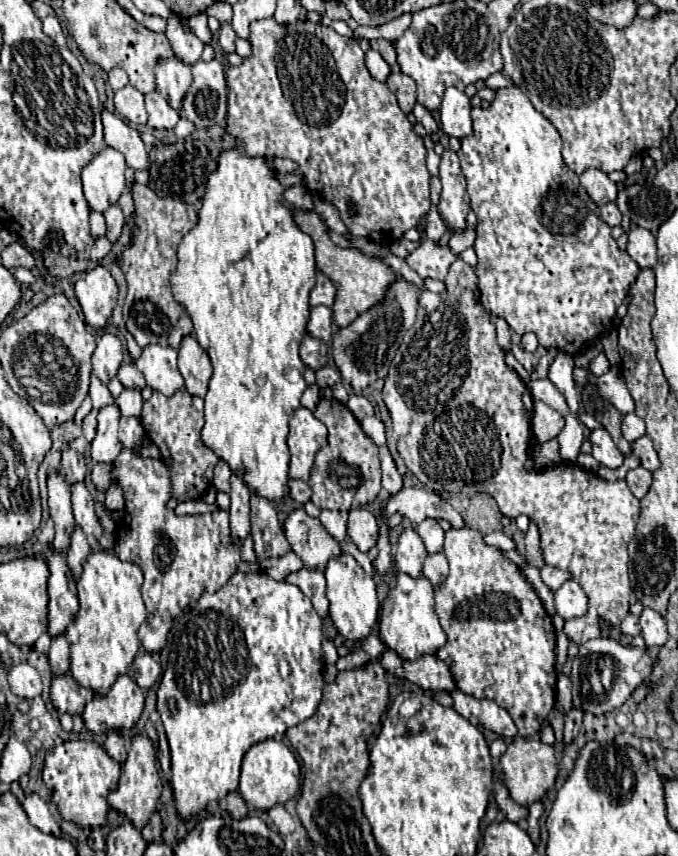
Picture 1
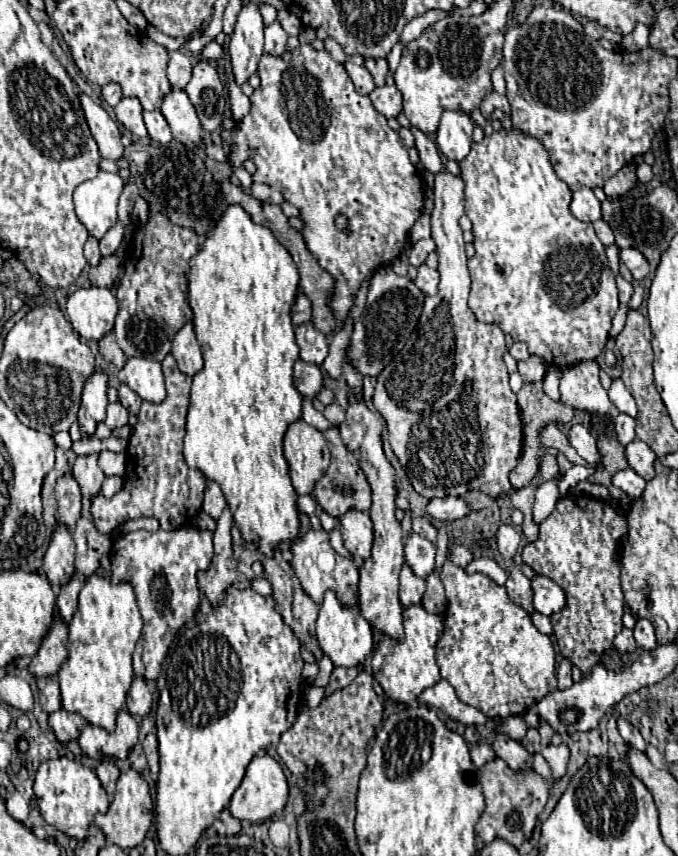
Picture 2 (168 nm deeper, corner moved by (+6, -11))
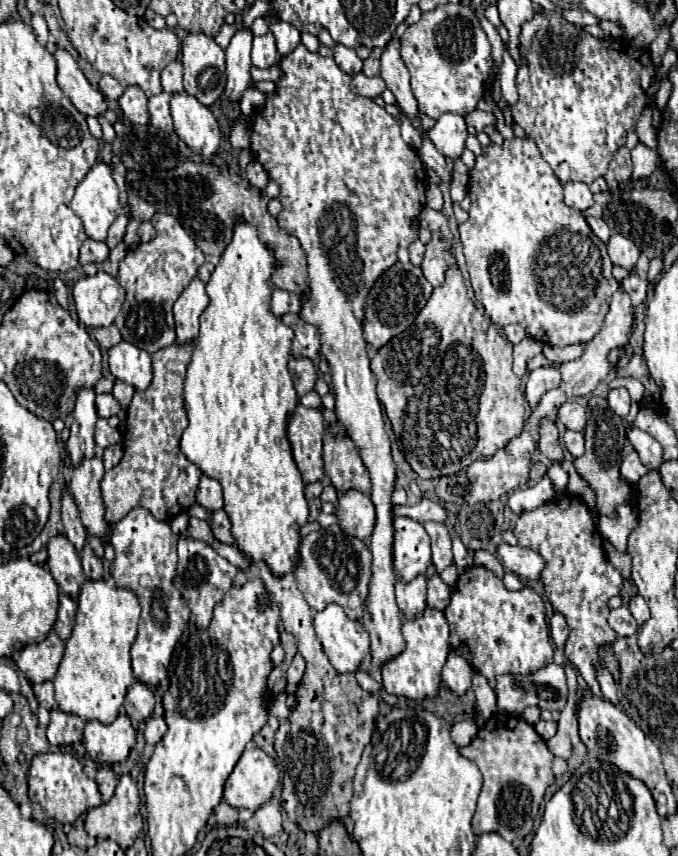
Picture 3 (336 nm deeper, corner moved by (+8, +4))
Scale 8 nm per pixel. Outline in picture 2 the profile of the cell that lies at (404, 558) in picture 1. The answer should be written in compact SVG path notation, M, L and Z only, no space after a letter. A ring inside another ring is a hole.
M408 565L400 571L400 603L402 607L412 607L422 603L422 595L426 591L426 581L416 577Z

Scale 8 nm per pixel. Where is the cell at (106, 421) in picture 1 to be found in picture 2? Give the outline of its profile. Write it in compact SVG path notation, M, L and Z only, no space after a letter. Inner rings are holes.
M98 453L78 457L74 463L74 469L72 469L72 475L82 489L82 497L86 497L86 499L92 499L94 495L98 495L104 479L106 479L102 469L98 467Z

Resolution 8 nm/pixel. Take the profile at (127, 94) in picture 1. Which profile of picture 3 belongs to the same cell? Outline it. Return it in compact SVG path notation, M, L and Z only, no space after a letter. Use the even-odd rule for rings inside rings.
M128 86L124 90L124 94L118 98L118 104L120 104L124 116L128 120L132 120L134 124L148 124L148 108L146 108L146 102L148 102L148 98L136 86Z

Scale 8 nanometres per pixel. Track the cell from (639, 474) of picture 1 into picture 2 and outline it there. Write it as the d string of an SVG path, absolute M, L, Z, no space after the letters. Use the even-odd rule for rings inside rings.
M628 467L628 469L614 475L614 487L628 493L630 499L638 499L646 487L646 481L634 469Z

